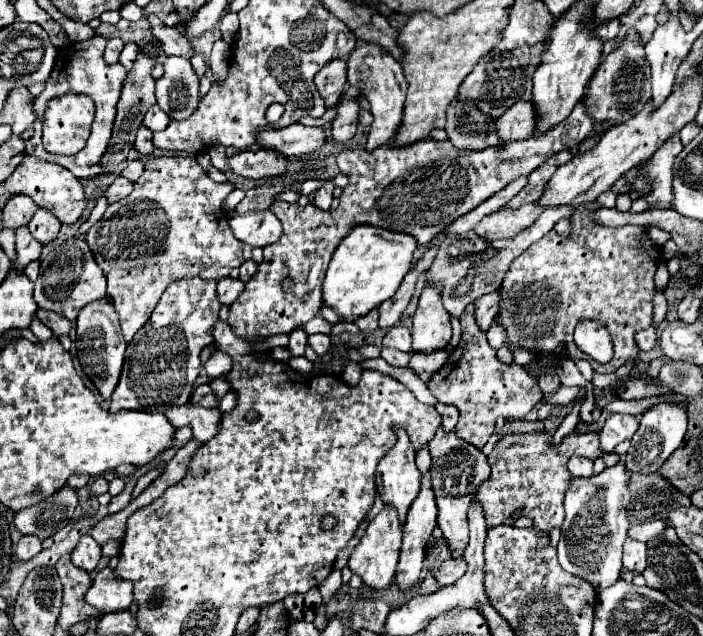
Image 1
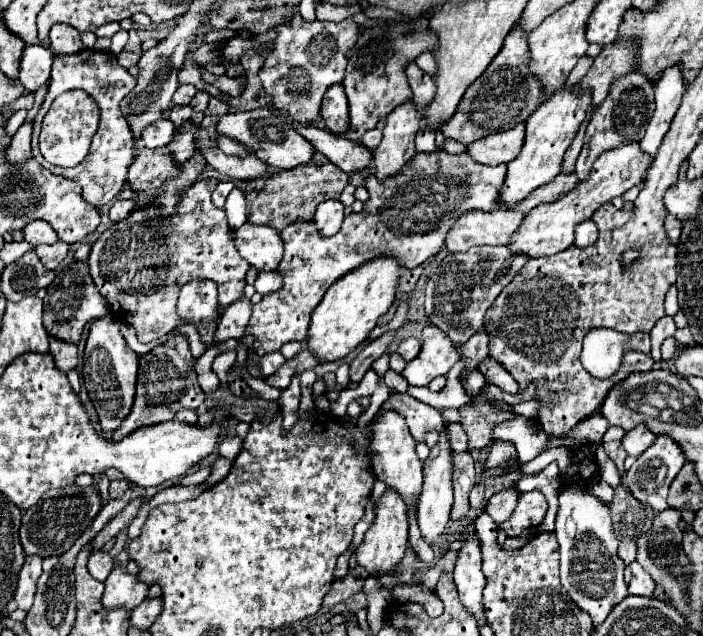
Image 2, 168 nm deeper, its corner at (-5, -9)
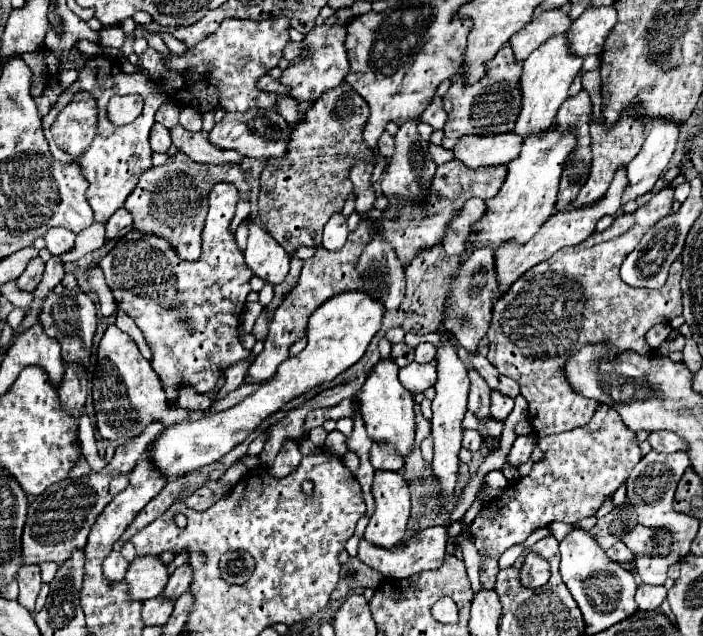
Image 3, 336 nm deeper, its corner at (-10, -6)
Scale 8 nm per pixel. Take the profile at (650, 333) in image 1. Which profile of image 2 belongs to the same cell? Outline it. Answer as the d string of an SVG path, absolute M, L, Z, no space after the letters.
M591 328L585 334L585 338L583 338L581 364L595 378L611 378L613 376L613 368L621 366L621 358L629 350L649 354L651 352L649 334L641 334L641 332L637 332L637 334L623 334L623 332L617 332L617 330L611 330L611 328Z

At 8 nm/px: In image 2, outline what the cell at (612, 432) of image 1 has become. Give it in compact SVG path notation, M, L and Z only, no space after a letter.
M635 426L633 430L625 432L621 444L629 456L637 458L639 454L643 454L653 444L653 438L655 438L655 434L649 432L647 426Z

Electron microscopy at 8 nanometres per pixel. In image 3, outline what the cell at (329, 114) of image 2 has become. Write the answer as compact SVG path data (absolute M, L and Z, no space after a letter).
M348 85L324 91L290 135L284 157L268 159L260 177L260 221L268 233L294 255L300 247L318 247L322 229L334 213L340 213L352 193L350 169L356 161L368 161L372 149L364 143L362 131L370 117L366 101Z

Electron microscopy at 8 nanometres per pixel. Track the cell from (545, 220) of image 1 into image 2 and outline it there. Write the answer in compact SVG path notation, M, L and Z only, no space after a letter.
M473 246L463 254L449 254L425 286L425 312L429 322L445 330L453 344L467 342L483 326L487 308L527 260L527 254L517 254L509 246Z

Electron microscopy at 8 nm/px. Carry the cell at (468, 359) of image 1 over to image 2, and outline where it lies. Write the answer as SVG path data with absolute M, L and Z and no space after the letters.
M489 384L469 404L459 408L461 426L469 436L469 450L489 448L493 444L493 428L515 418L511 404L503 402L503 392Z

